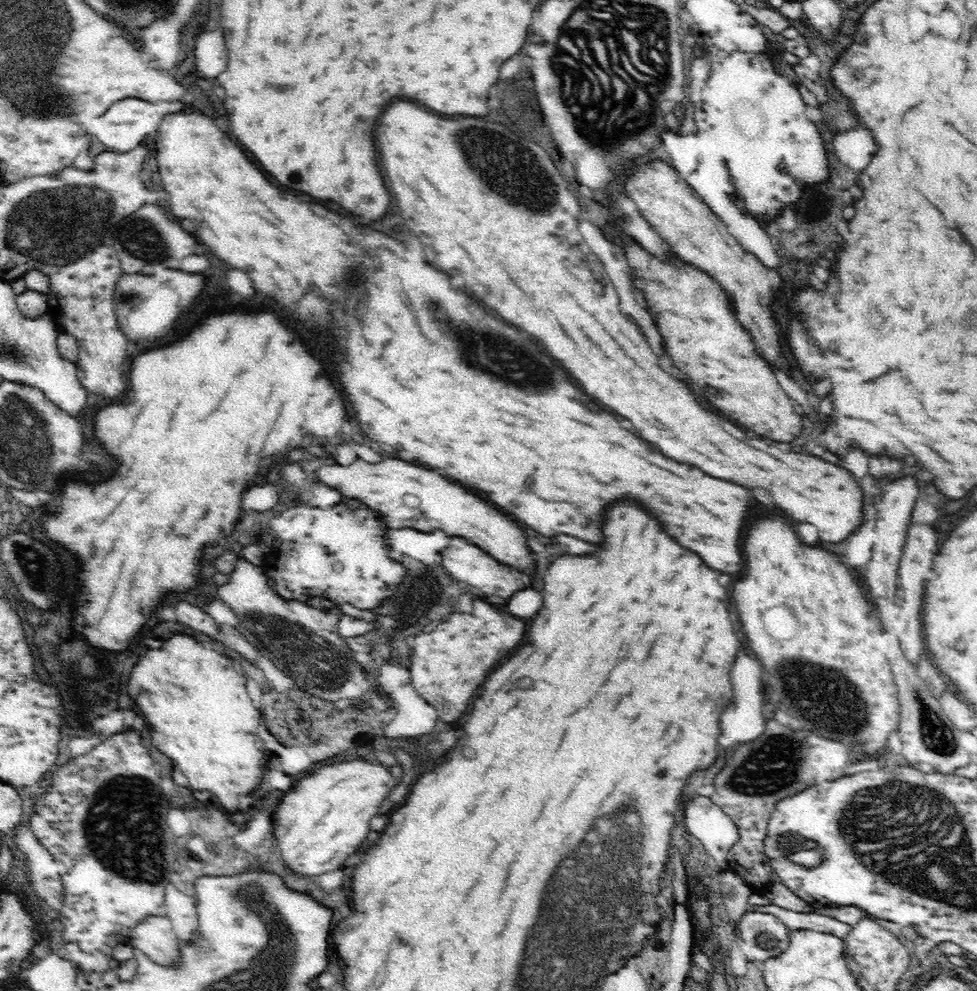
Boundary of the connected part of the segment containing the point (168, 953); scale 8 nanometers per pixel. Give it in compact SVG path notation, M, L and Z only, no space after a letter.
M148 916L138 921L130 930L130 944L138 948L158 964L174 964L179 962L180 938L172 932L172 925L166 916Z

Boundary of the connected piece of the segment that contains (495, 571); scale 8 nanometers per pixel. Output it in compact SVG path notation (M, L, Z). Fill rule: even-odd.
M461 536L449 537L449 545L442 549L442 562L446 570L454 576L454 580L462 580L466 582L466 585L480 588L484 596L494 596L501 602L508 600L514 591L525 586L530 587L531 584L531 578L522 573L520 569L496 561L490 554Z

